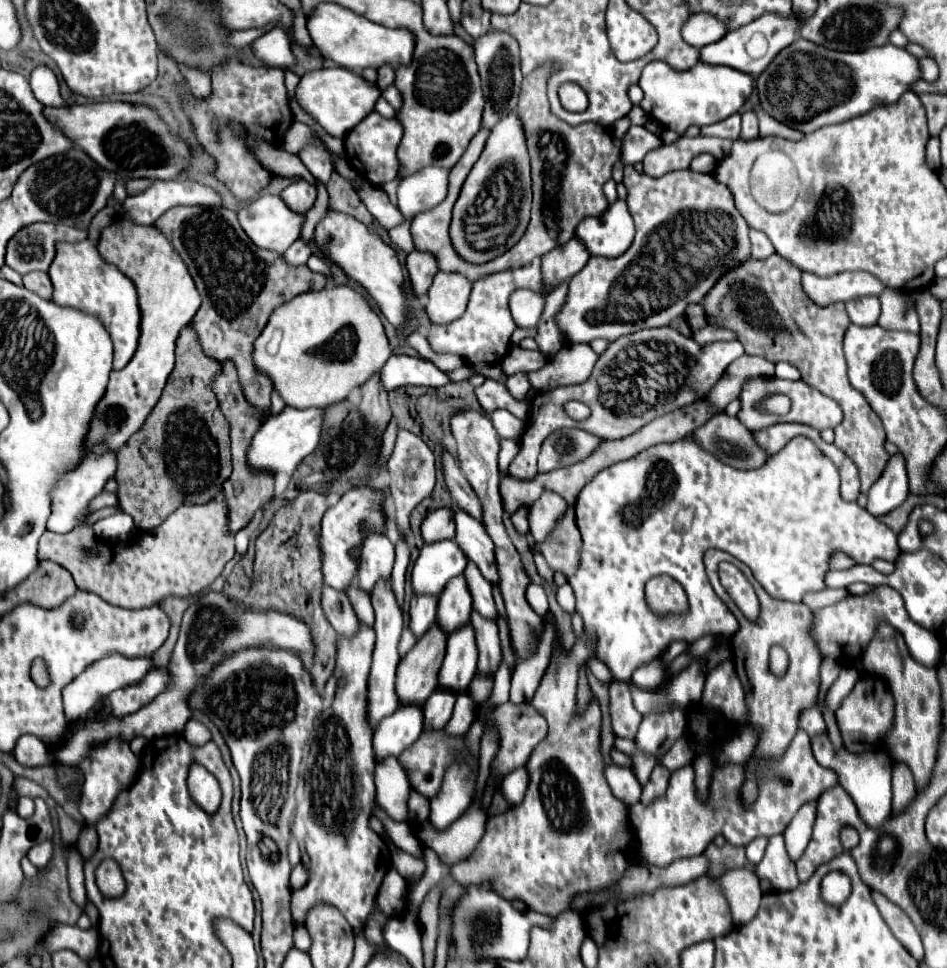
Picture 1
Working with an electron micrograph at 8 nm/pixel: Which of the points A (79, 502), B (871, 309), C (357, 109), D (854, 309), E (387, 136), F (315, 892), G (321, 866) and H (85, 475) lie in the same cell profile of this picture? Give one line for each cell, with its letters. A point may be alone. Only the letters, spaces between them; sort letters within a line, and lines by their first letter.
A H
B D
C
E
F G

